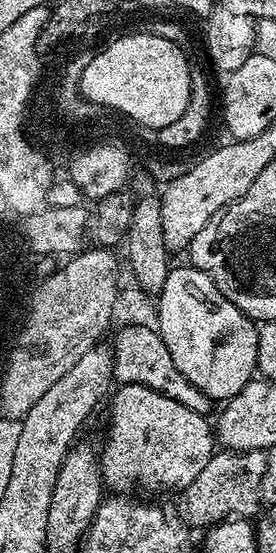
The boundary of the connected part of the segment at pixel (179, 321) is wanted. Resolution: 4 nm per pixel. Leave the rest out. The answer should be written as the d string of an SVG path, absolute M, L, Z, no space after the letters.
M173 266L166 277L166 285L162 285L162 293L158 296L156 319L162 341L166 341L166 349L170 349L170 357L174 357L174 365L182 372L182 377L190 381L202 393L206 393L213 401L232 399L257 374L256 358L258 357L258 327L248 315L243 315L210 281L206 273L196 267Z

